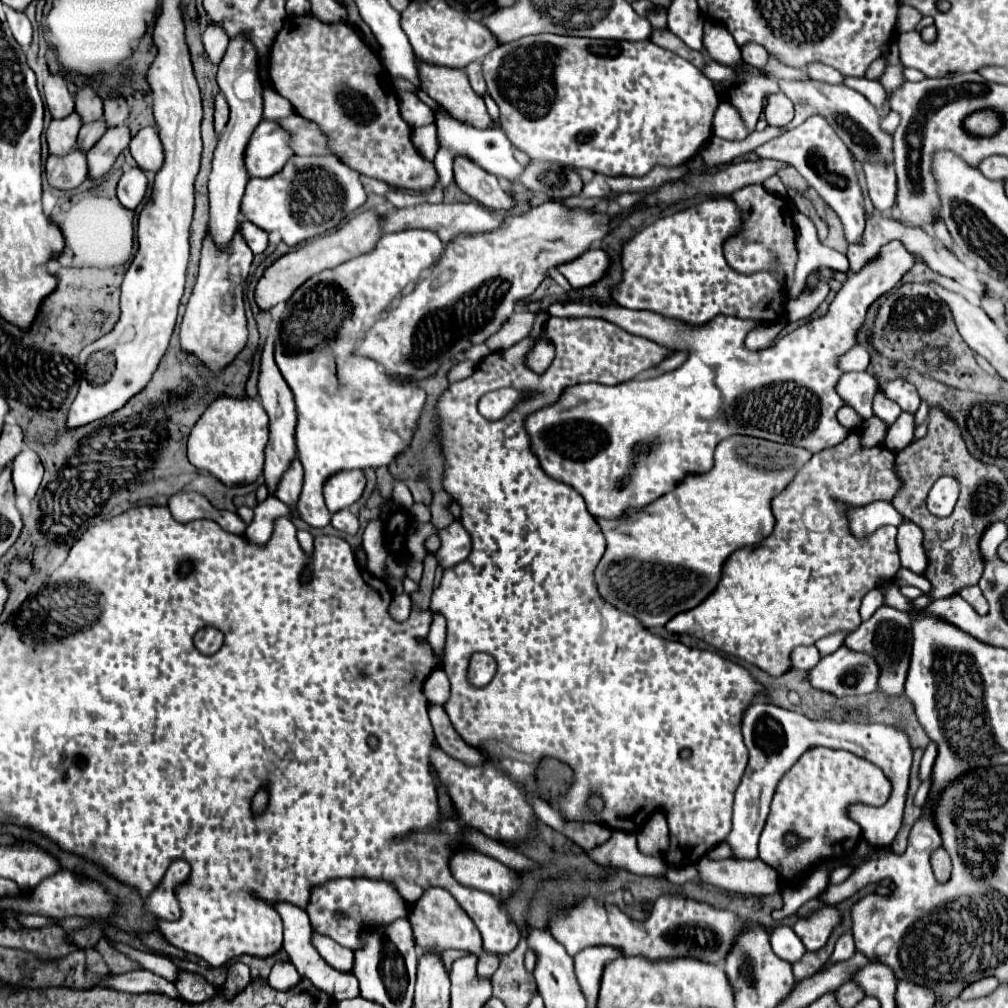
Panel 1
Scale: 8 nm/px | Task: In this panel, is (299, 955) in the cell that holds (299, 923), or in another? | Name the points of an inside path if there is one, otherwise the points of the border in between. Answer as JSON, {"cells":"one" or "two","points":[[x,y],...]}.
{"cells":"one","points":[[297,939]]}

